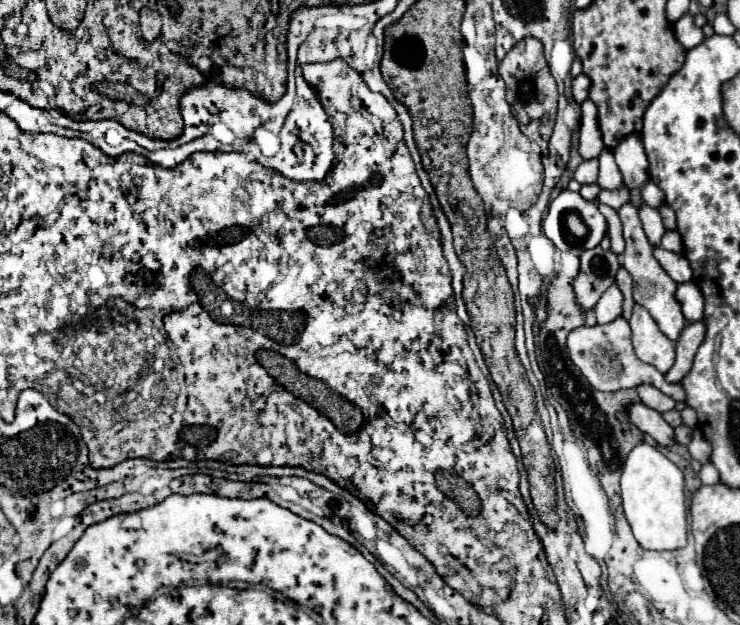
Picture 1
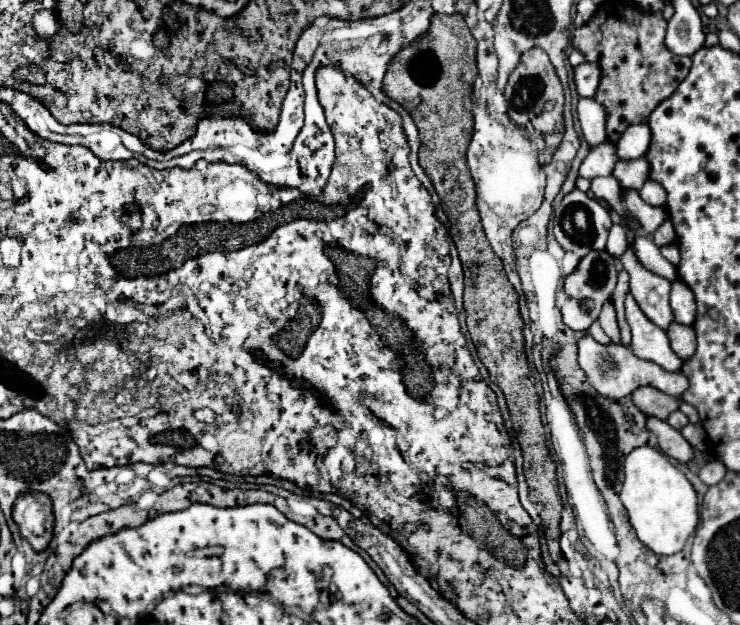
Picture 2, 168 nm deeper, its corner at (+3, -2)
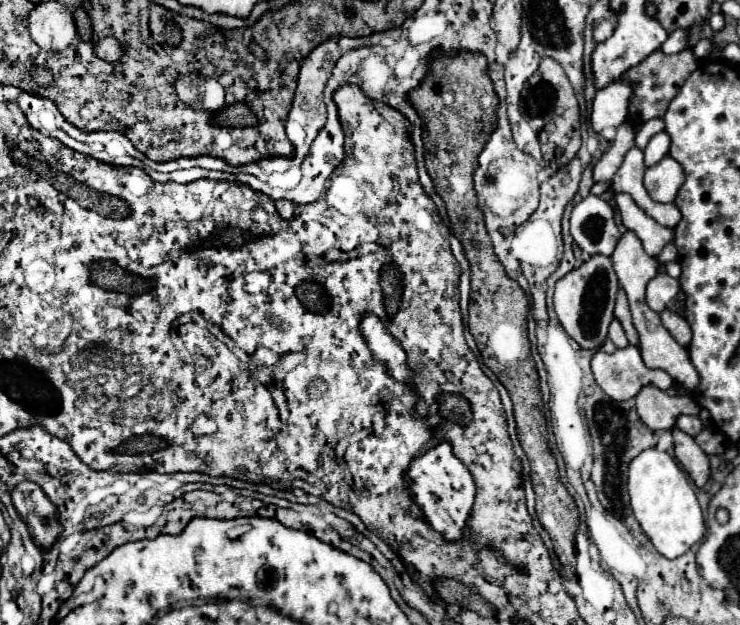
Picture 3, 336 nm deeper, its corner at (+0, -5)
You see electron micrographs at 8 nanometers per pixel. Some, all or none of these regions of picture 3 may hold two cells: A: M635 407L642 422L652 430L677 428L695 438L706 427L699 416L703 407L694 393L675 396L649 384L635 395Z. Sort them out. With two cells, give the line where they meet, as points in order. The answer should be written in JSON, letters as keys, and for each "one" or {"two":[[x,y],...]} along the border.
{"A":{"two":[[698,416],[695,414],[682,414],[676,420],[675,425],[677,427]]}}

